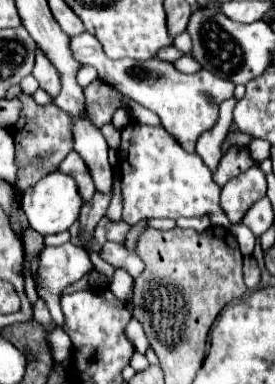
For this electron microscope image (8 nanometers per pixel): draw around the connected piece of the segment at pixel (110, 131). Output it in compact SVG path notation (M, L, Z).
M112 123L102 127L102 135L106 137L106 141L108 141L108 147L110 147L110 149L118 149L118 145L120 145L120 131L118 131Z

